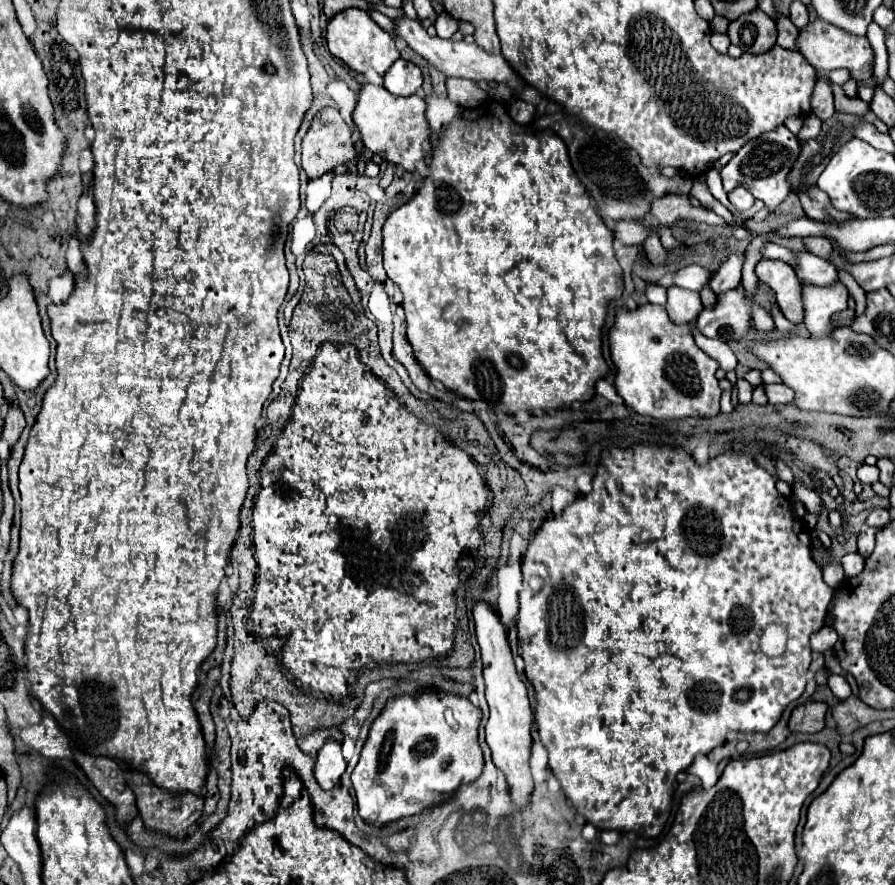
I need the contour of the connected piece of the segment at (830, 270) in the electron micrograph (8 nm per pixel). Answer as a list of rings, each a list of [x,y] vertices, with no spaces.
[[[796,252],[796,276],[808,286],[832,286],[838,282],[838,270],[824,258],[810,252]]]

